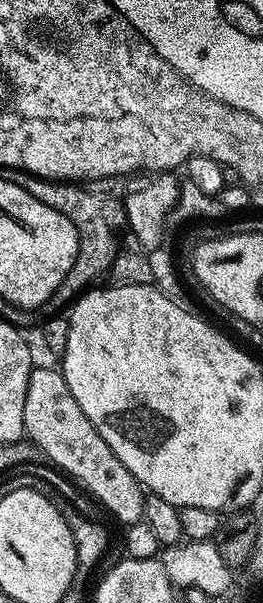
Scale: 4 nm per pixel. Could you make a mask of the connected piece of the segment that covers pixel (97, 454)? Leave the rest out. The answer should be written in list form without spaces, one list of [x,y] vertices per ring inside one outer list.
[[[31,368],[25,393],[23,433],[45,453],[48,464],[56,463],[65,474],[72,475],[117,522],[130,525],[142,520],[145,488],[117,461],[117,453],[105,445],[101,433],[93,429],[93,421],[81,413],[81,405],[77,405],[73,393],[69,393],[62,370]]]

